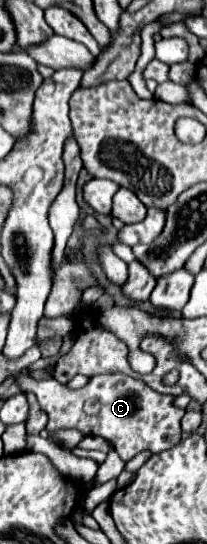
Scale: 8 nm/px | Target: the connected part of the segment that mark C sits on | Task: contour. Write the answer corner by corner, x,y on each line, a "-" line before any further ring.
20,370
20,374
16,376
16,384
22,392
36,394
40,408
50,418
46,426
48,430
76,428
84,436
100,436
114,446
124,462
144,450
150,450
152,454
170,450
178,446
182,438
180,420
186,410
174,406
174,396
158,394
142,380
120,372
94,376
84,388
70,390
54,378
34,380
28,370

